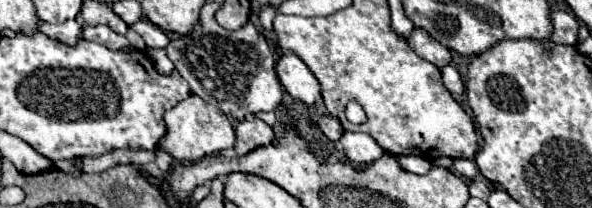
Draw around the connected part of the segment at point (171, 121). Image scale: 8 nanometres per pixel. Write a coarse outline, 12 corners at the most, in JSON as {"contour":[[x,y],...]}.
{"contour":[[191,94],[157,146],[195,162],[235,144],[229,118]]}

